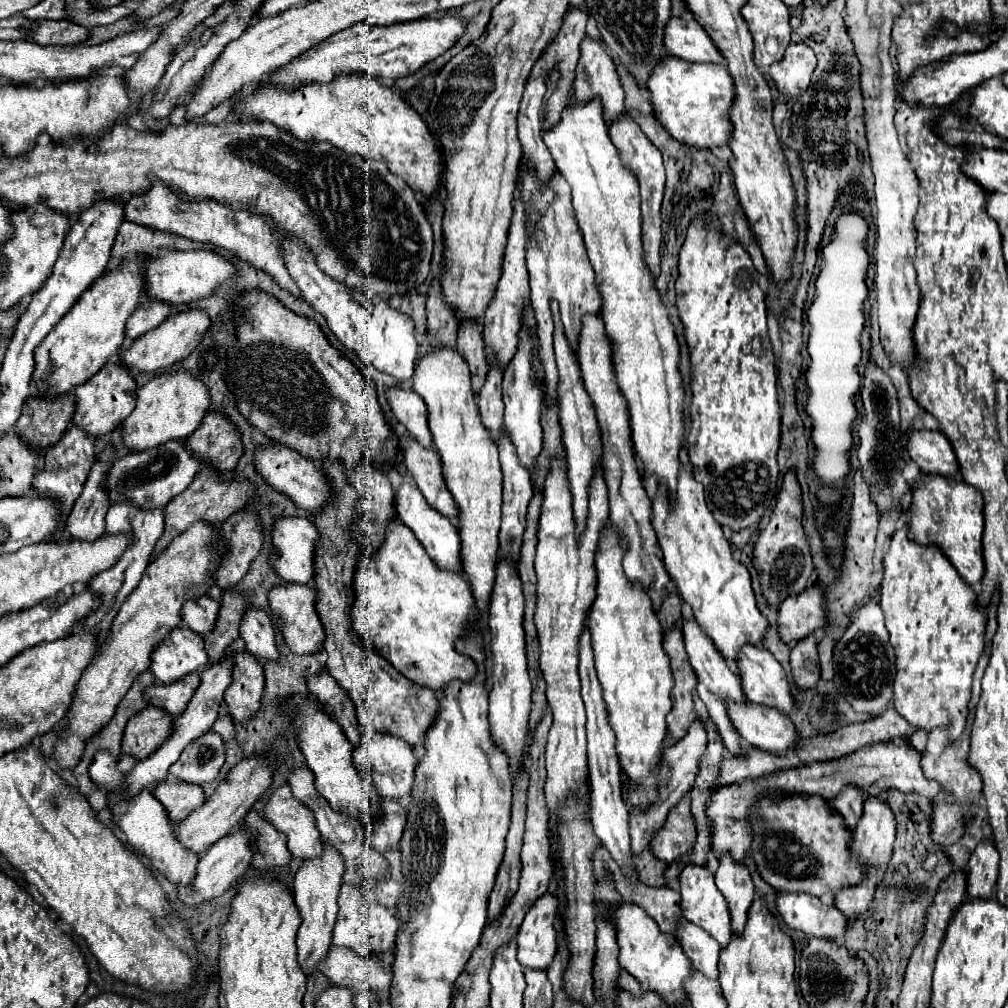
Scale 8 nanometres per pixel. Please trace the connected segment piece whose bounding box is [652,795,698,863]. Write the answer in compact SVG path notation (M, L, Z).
M684 795L680 803L668 813L664 827L658 831L656 839L652 839L652 853L672 863L680 855L688 855L696 843L696 821L690 811L690 795Z

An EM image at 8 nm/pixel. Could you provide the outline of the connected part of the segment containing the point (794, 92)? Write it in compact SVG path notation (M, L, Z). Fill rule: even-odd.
M790 43L784 57L770 67L770 77L786 97L800 97L808 85L816 67L814 51L804 43Z

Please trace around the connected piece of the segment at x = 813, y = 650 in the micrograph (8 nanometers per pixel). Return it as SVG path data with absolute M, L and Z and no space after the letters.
M808 635L794 645L790 653L790 665L792 665L792 675L798 687L810 689L820 681L818 645L814 635Z

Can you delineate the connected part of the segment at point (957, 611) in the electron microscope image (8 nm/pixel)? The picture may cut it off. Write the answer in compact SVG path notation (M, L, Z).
M908 525L892 535L890 549L884 557L884 579L882 579L882 611L886 617L886 629L890 643L896 651L896 679L894 679L894 709L910 723L924 731L952 723L950 739L956 739L964 731L970 685L976 663L984 647L986 615L976 603L972 587L960 579L958 571L946 559L938 545L920 545L908 539Z

